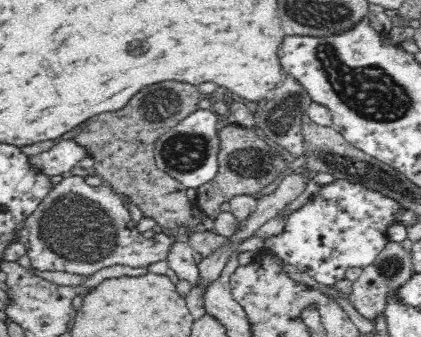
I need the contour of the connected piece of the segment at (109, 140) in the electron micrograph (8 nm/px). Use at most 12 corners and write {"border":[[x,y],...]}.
{"border":[[189,82],[143,87],[75,136],[93,171],[173,233],[186,186],[154,145],[199,110]]}

